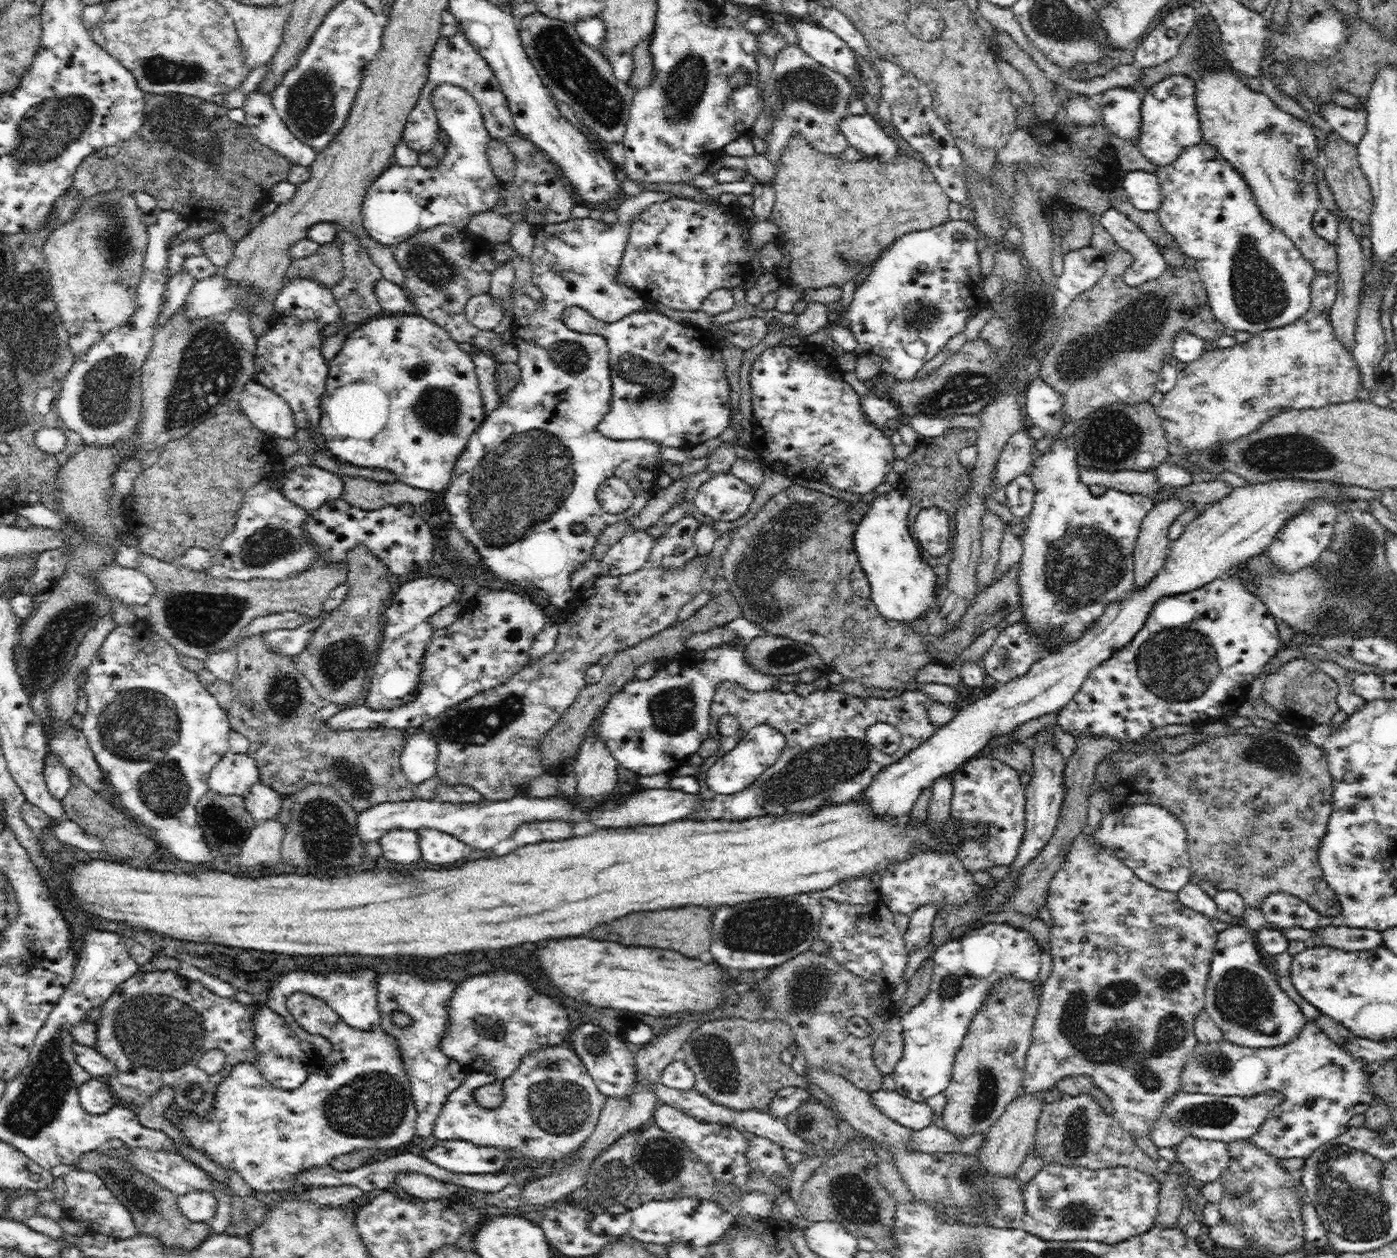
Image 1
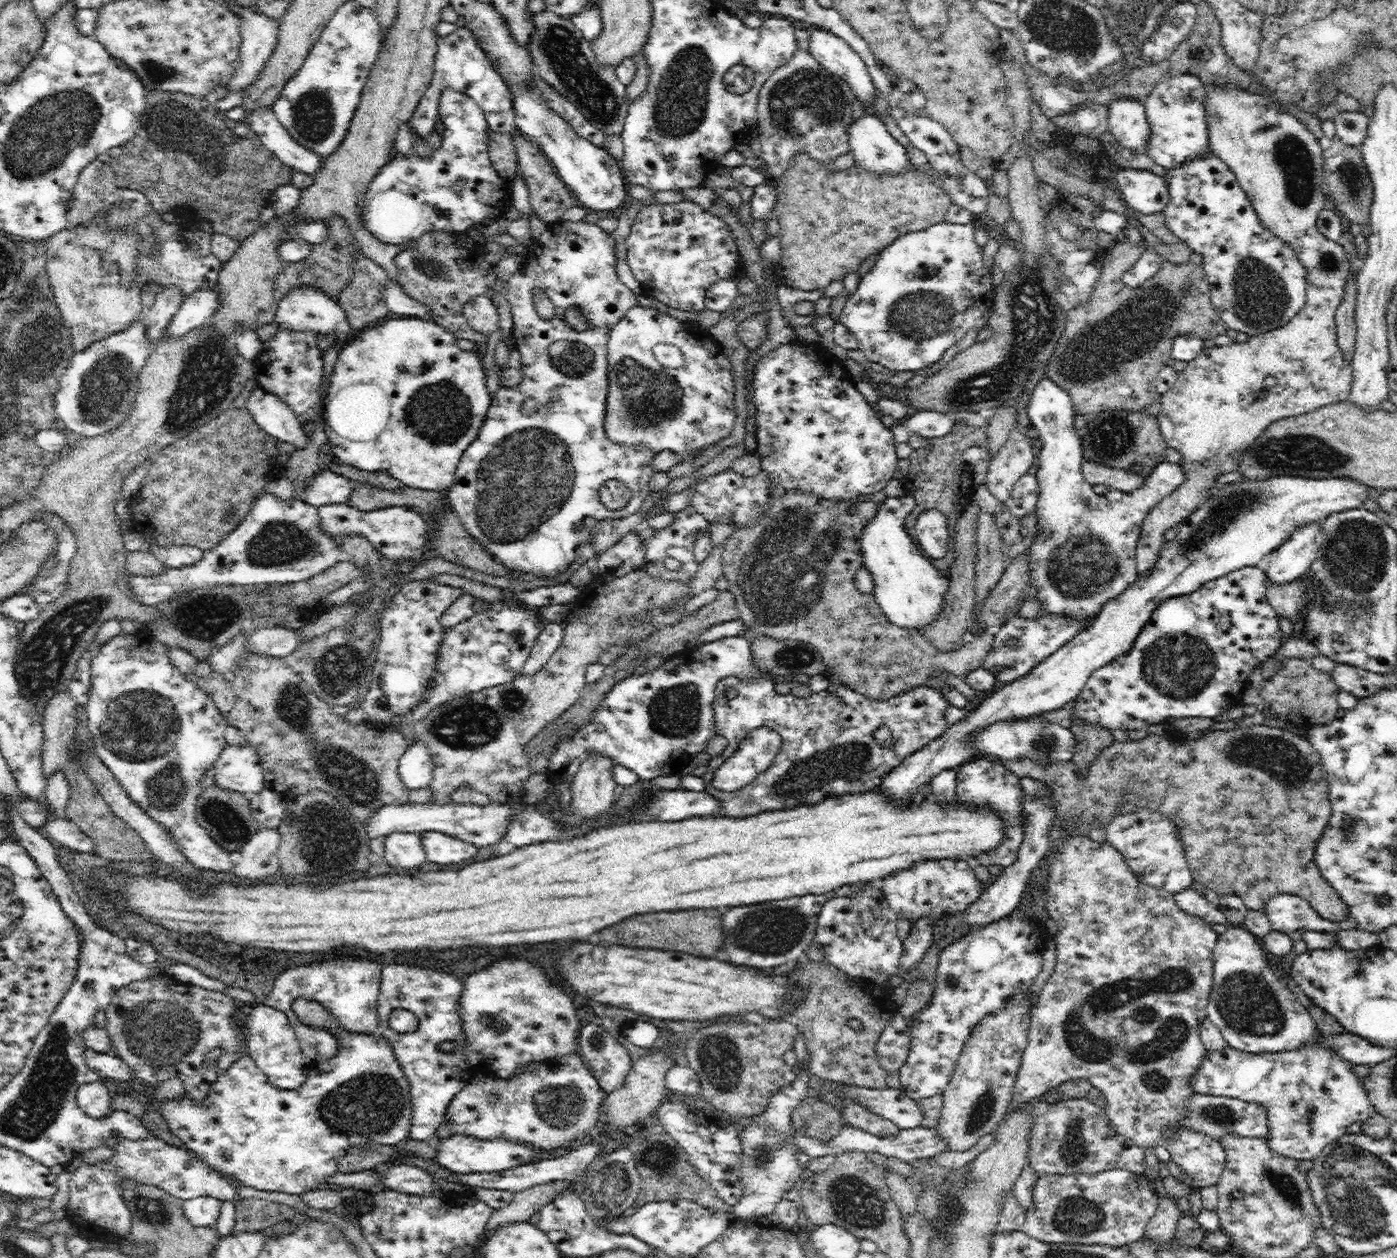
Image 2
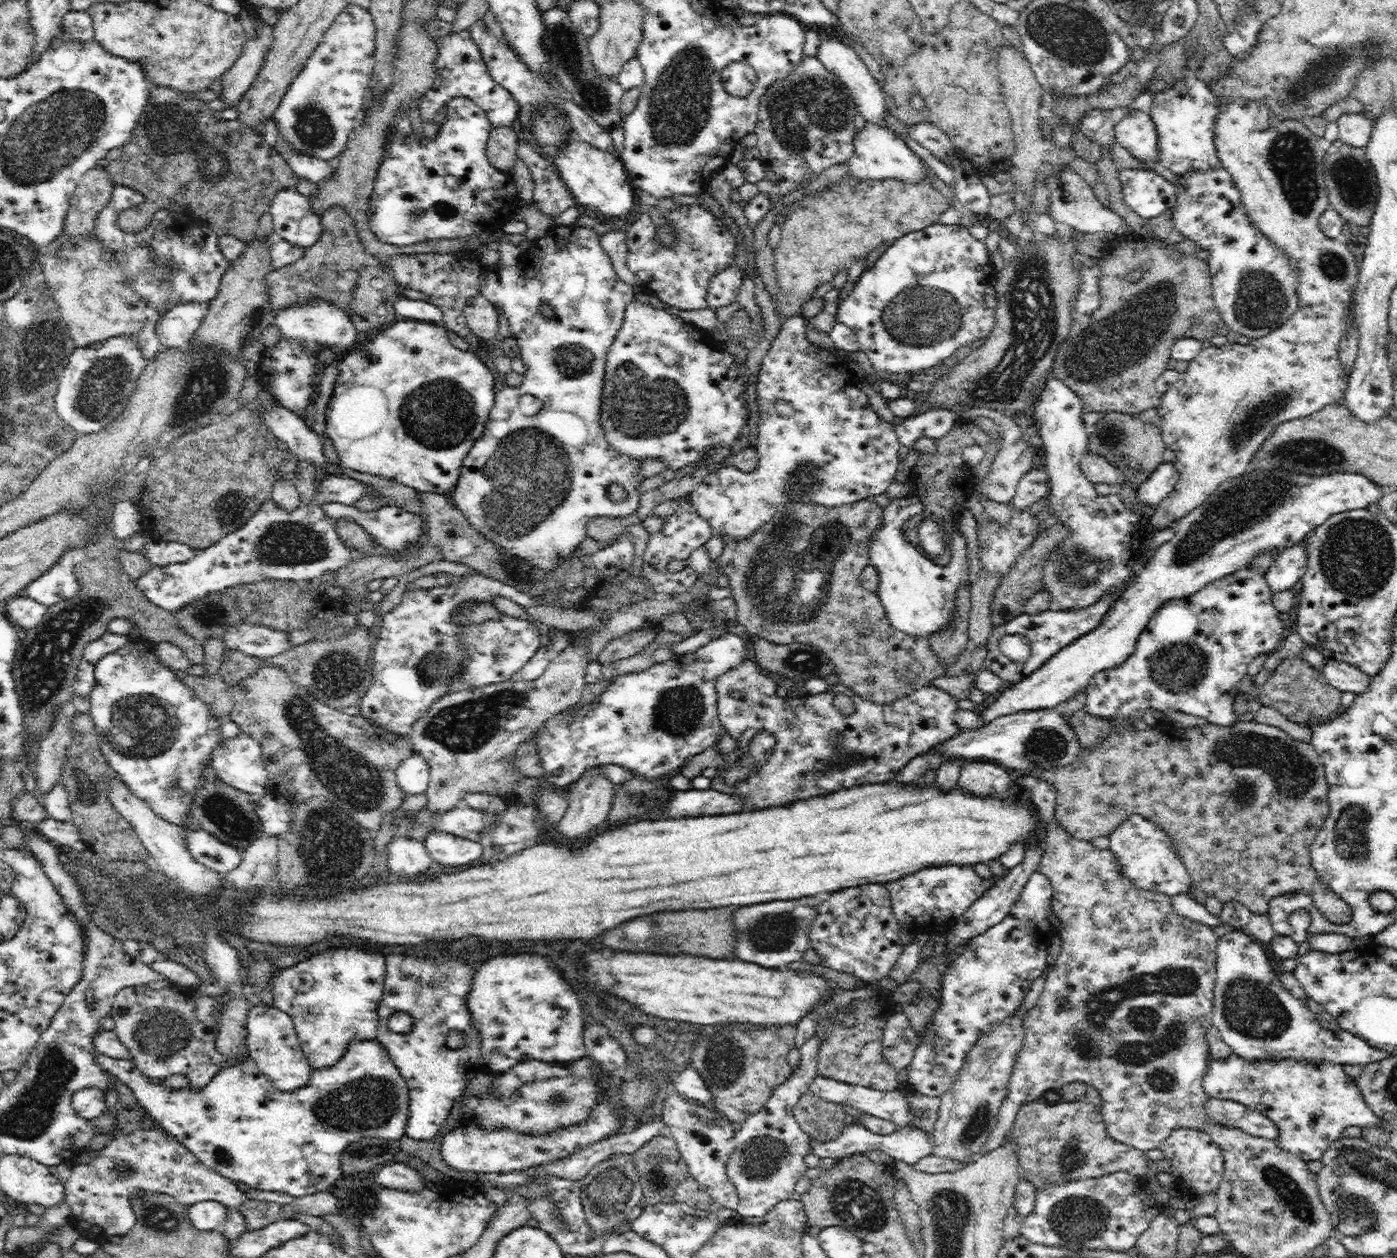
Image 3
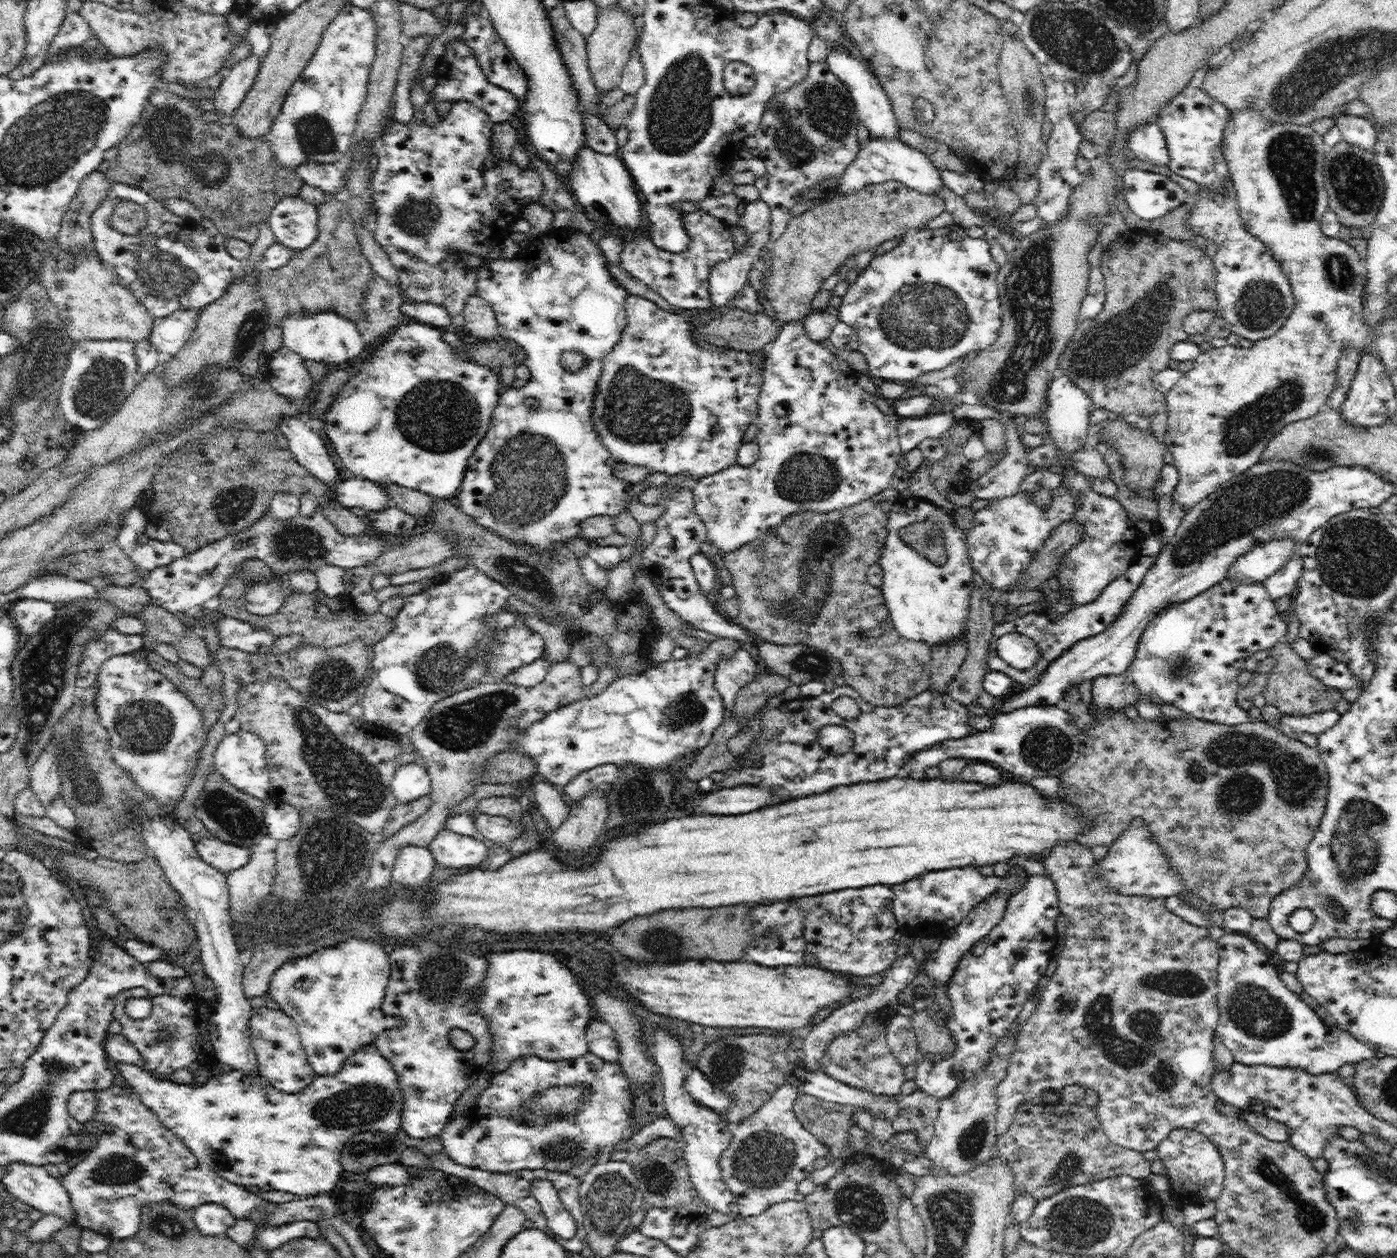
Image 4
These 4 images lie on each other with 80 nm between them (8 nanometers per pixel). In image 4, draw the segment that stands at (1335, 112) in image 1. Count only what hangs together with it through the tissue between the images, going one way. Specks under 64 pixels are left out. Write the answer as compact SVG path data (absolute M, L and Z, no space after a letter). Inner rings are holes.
M1344 115L1335 120L1341 139L1364 149L1373 149L1377 142L1377 126L1365 117Z

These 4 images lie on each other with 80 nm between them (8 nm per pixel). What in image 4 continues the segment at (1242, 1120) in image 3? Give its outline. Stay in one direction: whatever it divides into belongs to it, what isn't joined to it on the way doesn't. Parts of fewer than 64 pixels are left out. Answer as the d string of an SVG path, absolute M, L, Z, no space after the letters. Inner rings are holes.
M1224 1103L1223 1106L1217 1105L1217 1109L1227 1118L1243 1120L1251 1128L1254 1128L1255 1132L1258 1132L1258 1134L1268 1138L1270 1141L1287 1142L1289 1140L1288 1126L1271 1120L1266 1115L1238 1109L1238 1107L1230 1106L1227 1103Z

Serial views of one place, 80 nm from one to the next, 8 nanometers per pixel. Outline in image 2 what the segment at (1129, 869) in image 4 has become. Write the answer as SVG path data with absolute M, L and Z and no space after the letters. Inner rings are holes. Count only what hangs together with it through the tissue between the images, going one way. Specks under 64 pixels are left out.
M1144 808L1130 814L1112 818L1106 824L1107 841L1124 858L1136 878L1154 888L1164 889L1172 894L1188 890L1193 882L1192 871L1188 865L1186 851L1179 830L1161 812Z

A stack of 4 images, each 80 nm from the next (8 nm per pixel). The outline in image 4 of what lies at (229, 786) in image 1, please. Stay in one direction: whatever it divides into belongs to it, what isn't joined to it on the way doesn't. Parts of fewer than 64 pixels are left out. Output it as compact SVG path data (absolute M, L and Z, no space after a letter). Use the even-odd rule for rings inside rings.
M240 730L238 733L226 734L218 744L214 754L214 770L218 771L230 784L252 795L257 801L267 799L270 795L271 778L265 759L264 741L258 735Z

